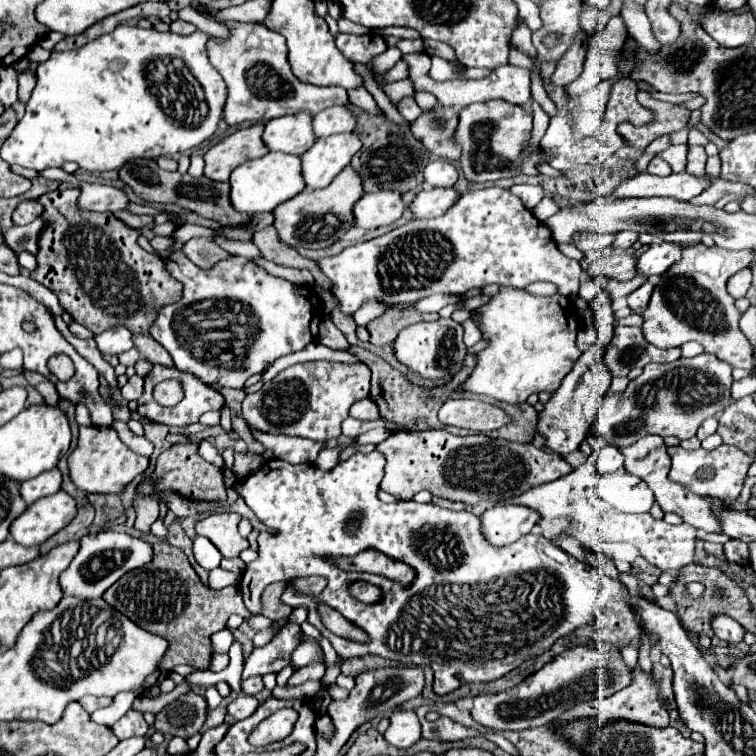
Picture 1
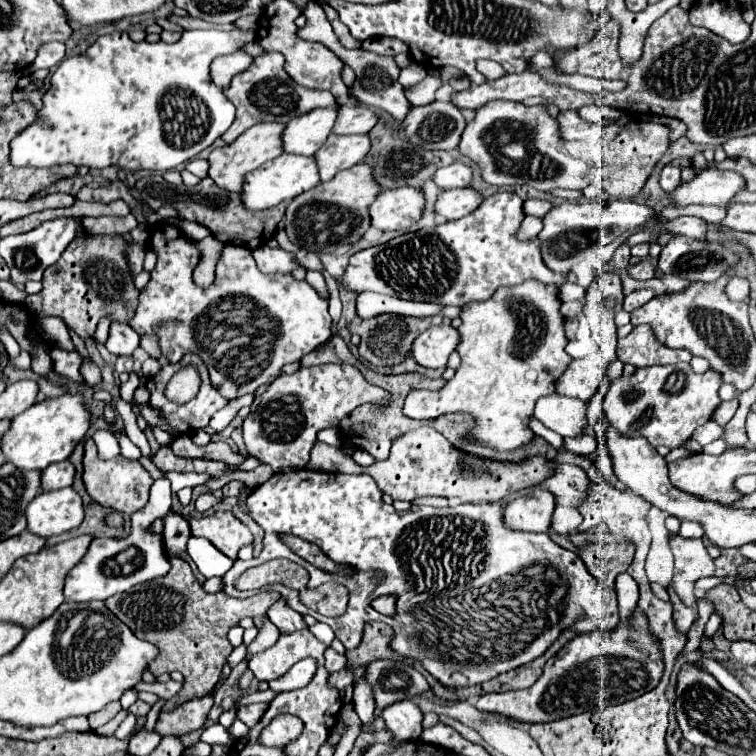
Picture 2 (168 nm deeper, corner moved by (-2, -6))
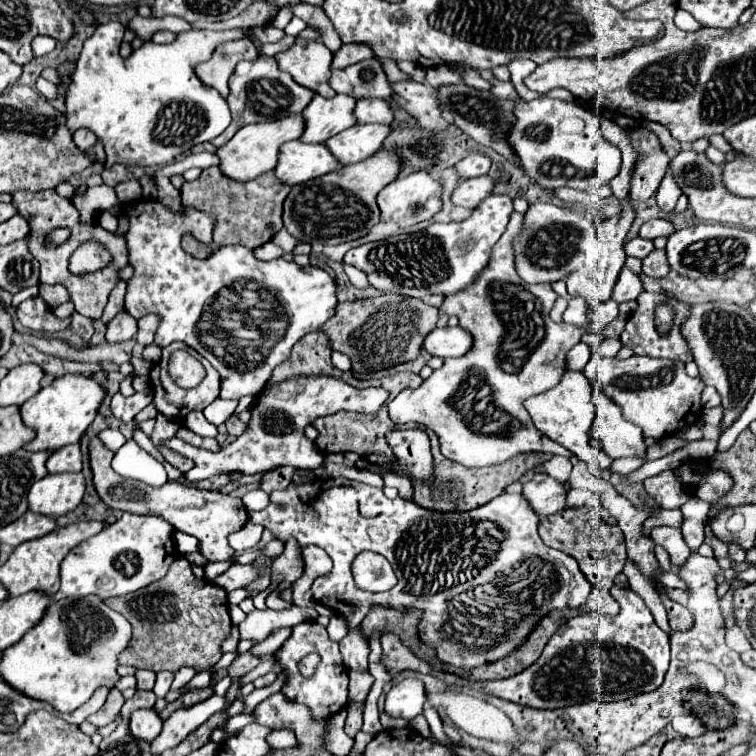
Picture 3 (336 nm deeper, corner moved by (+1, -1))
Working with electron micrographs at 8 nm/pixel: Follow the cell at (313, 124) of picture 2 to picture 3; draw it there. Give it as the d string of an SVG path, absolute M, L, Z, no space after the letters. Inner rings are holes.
M314 95L310 105L304 109L306 129L300 141L324 143L328 137L350 129L352 125L356 125L354 105L356 99L350 95L334 95L332 99Z

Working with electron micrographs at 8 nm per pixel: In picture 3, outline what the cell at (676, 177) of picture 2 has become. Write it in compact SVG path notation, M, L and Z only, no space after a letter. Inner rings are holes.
M664 177L662 179L662 183L660 183L660 187L658 187L658 191L656 191L656 201L658 201L658 207L662 209L662 211L666 211L666 213L670 213L670 211L674 211L674 207L676 207L676 201L678 201L678 197L680 197L682 193L680 193L680 189L676 189L676 183L672 181L672 177Z

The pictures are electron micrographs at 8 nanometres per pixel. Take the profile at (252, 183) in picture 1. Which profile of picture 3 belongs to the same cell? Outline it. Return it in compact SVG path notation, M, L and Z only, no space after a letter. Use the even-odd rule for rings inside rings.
M288 141L280 147L280 161L276 165L276 177L288 185L304 183L308 179L322 177L336 171L340 161L328 151L324 143Z

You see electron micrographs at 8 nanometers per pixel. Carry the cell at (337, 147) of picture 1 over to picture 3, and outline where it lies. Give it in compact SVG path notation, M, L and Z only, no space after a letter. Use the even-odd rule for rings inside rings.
M382 123L354 125L352 129L346 129L336 137L330 137L326 145L342 165L346 163L350 165L364 161L372 157L376 151L380 151L388 133L390 133L390 125L382 125Z

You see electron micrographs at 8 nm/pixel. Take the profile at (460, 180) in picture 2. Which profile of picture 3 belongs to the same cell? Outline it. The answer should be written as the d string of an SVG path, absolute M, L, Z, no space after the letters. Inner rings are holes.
M472 153L472 155L464 157L464 159L456 165L456 169L458 169L458 175L460 175L462 179L470 179L470 177L486 175L488 169L490 169L490 165L492 165L490 157L482 155L482 153Z

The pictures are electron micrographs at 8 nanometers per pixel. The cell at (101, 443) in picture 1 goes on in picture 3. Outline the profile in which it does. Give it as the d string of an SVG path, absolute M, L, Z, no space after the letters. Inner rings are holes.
M94 437L90 441L90 465L94 473L94 485L100 495L100 499L116 511L128 511L136 515L158 515L164 517L176 531L182 531L186 535L192 535L198 539L198 551L208 561L226 561L232 559L234 549L228 545L228 535L242 529L248 521L248 511L242 503L242 499L226 495L222 491L208 491L208 489L196 489L186 483L168 481L164 485L164 491L156 491L154 487L132 481L126 477L120 477L110 461L114 457L114 451L104 447L104 443Z

